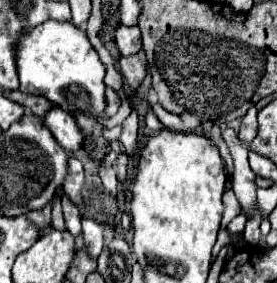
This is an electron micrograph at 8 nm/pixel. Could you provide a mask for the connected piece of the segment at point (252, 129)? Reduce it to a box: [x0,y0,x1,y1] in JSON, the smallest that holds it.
[239,106,257,142]

